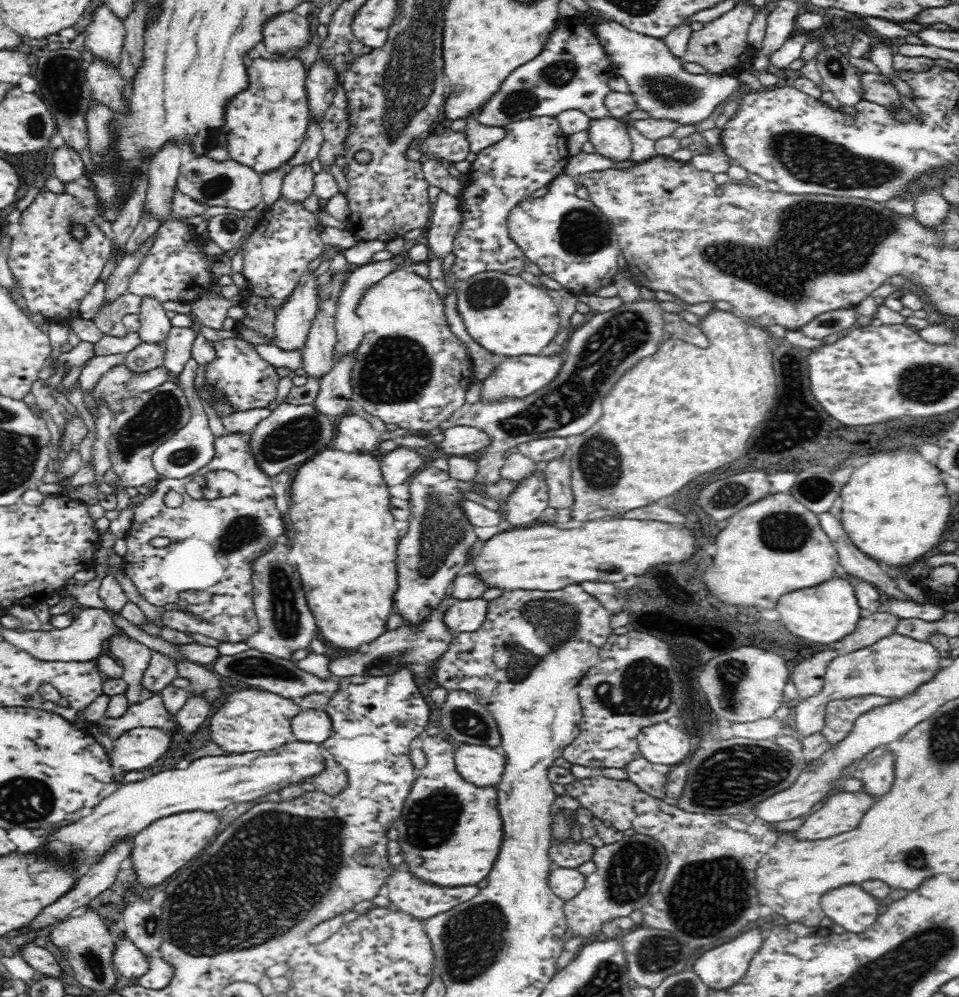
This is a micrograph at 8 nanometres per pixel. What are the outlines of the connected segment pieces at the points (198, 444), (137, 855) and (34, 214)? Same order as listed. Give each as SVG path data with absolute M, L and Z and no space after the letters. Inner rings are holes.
M190 358L188 364L177 375L179 386L184 391L186 401L188 401L190 406L191 417L182 428L179 428L166 442L157 446L153 452L153 465L161 478L190 478L200 468L204 468L214 458L214 454L216 454L214 448L215 436L208 426L208 415L206 415L204 407L202 407L202 402L194 384L198 366L199 364L193 358Z
M186 811L176 813L164 818L155 820L153 824L150 824L147 828L144 828L139 834L134 836L134 848L131 852L135 880L137 880L140 887L143 889L160 886L162 880L170 878L174 872L178 872L184 864L188 864L192 858L196 858L196 854L206 848L218 834L218 826L221 824L221 818L214 813L214 811Z
M41 188L32 201L32 204L22 211L19 222L20 232L13 236L12 245L8 249L8 266L16 276L15 290L24 308L30 313L41 312L49 320L67 322L79 318L78 305L80 301L99 282L100 275L109 260L111 253L111 240L105 238L98 226L94 223L97 212L94 209L85 208L74 196L63 192L52 192L47 188ZM78 222L87 226L91 235L87 242L78 243L70 237L70 226Z

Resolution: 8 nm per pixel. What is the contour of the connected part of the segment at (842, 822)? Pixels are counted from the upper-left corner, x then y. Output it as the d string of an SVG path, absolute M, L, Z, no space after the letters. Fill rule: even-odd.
M841 791L829 795L825 805L810 814L794 836L799 840L824 840L851 832L861 824L862 817L874 806L876 796L868 791Z

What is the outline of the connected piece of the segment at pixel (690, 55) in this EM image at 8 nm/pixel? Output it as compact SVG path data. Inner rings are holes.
M748 3L732 8L714 22L704 23L702 29L693 31L686 52L681 56L683 62L694 62L708 68L712 73L732 76L749 68L754 48L746 39L746 31L756 14L755 8Z

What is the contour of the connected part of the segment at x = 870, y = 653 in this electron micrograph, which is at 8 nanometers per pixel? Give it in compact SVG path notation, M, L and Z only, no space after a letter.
M899 634L881 638L856 652L841 654L831 660L826 668L824 689L817 696L793 706L791 721L796 729L793 733L801 739L822 731L831 701L862 699L866 696L894 700L909 696L920 684L930 680L943 663L937 648L928 641L914 640Z

